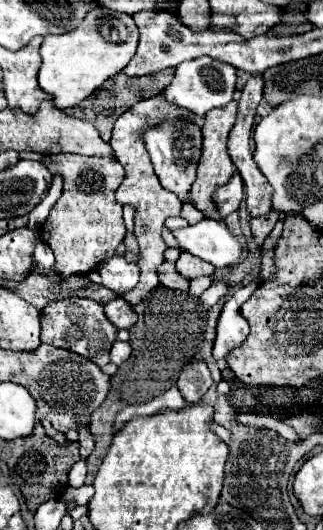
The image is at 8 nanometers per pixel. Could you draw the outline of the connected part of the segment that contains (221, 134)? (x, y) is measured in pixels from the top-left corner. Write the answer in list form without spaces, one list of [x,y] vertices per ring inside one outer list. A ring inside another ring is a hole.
[[[230,101],[228,105],[220,107],[220,109],[212,109],[206,113],[204,117],[204,125],[202,125],[202,137],[204,137],[204,143],[202,143],[202,159],[198,163],[198,177],[192,185],[192,191],[190,191],[190,203],[208,219],[218,219],[218,221],[224,221],[220,217],[220,213],[216,213],[216,205],[212,201],[212,193],[224,185],[232,173],[236,171],[228,151],[226,151],[226,141],[228,141],[228,133],[232,129],[236,121],[236,101]]]

